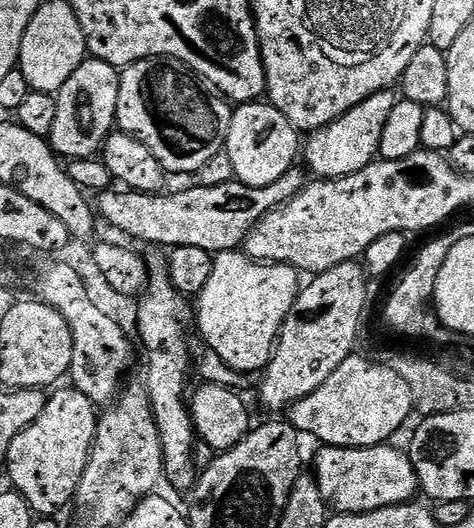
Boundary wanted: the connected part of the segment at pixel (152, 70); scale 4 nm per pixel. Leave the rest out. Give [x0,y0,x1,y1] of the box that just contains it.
[117,58,231,173]

